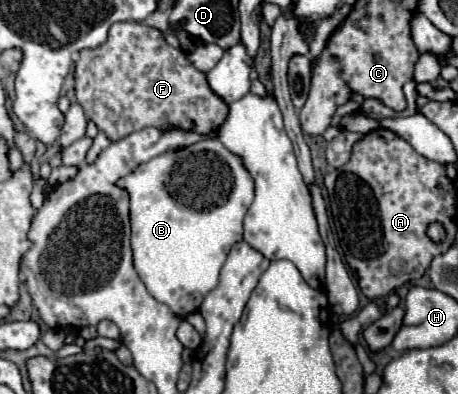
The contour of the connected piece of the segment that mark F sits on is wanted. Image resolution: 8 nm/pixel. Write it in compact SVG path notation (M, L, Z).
M115 22L109 28L105 44L79 52L75 66L75 92L77 102L85 110L85 116L93 120L97 128L113 142L147 126L183 130L195 126L195 132L207 134L217 130L227 118L227 104L211 90L205 74L185 58L183 50L169 46L161 30L141 22Z

